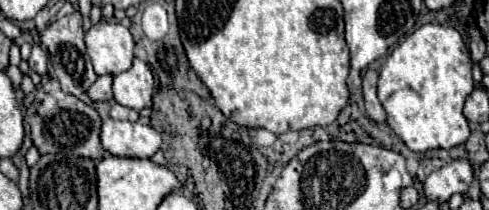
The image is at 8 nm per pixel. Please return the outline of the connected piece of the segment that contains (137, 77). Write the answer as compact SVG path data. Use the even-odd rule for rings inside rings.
M135 58L133 66L127 72L113 76L115 100L127 108L141 110L151 106L153 88L155 88L155 80L151 68L141 58Z

